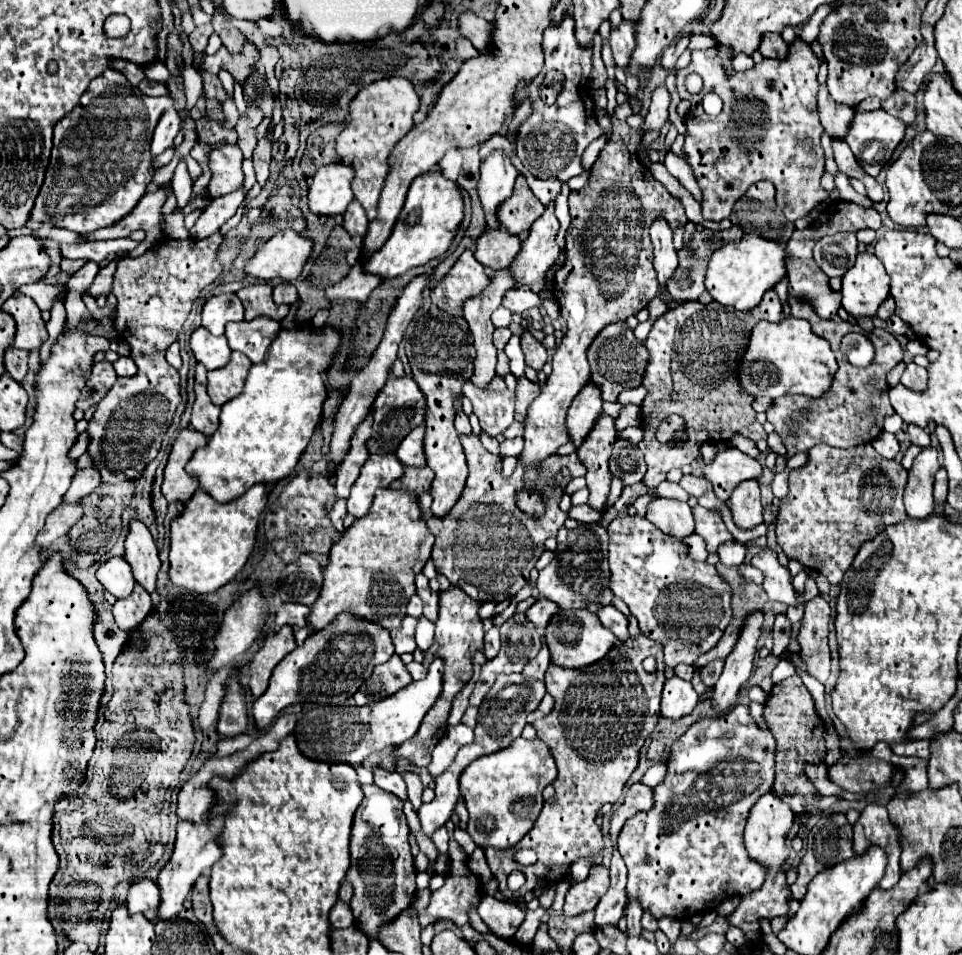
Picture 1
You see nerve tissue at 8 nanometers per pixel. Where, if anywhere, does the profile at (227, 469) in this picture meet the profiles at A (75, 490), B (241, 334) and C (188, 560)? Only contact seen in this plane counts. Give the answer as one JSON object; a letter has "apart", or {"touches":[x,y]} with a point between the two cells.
{"A":"apart","B":{"touches":[268,348]},"C":{"touches":[233,499]}}

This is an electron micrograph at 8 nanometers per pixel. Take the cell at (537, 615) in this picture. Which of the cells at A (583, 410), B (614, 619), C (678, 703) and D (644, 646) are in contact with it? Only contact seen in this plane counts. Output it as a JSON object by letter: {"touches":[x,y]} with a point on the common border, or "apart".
{"A":"apart","B":"apart","C":"apart","D":"apart"}

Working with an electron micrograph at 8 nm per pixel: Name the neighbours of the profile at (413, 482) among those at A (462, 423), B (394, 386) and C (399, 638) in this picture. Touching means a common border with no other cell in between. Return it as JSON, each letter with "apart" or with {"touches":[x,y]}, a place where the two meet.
{"A":"apart","B":"apart","C":"apart"}

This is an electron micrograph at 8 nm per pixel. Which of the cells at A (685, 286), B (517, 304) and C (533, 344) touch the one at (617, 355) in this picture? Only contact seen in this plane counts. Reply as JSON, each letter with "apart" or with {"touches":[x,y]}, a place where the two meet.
{"A":"apart","B":"apart","C":"apart"}

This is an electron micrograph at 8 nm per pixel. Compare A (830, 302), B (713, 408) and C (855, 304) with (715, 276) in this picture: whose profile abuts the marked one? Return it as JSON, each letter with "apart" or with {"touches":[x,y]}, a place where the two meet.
{"A":{"touches":[786,261]},"B":{"touches":[761,298]},"C":"apart"}

